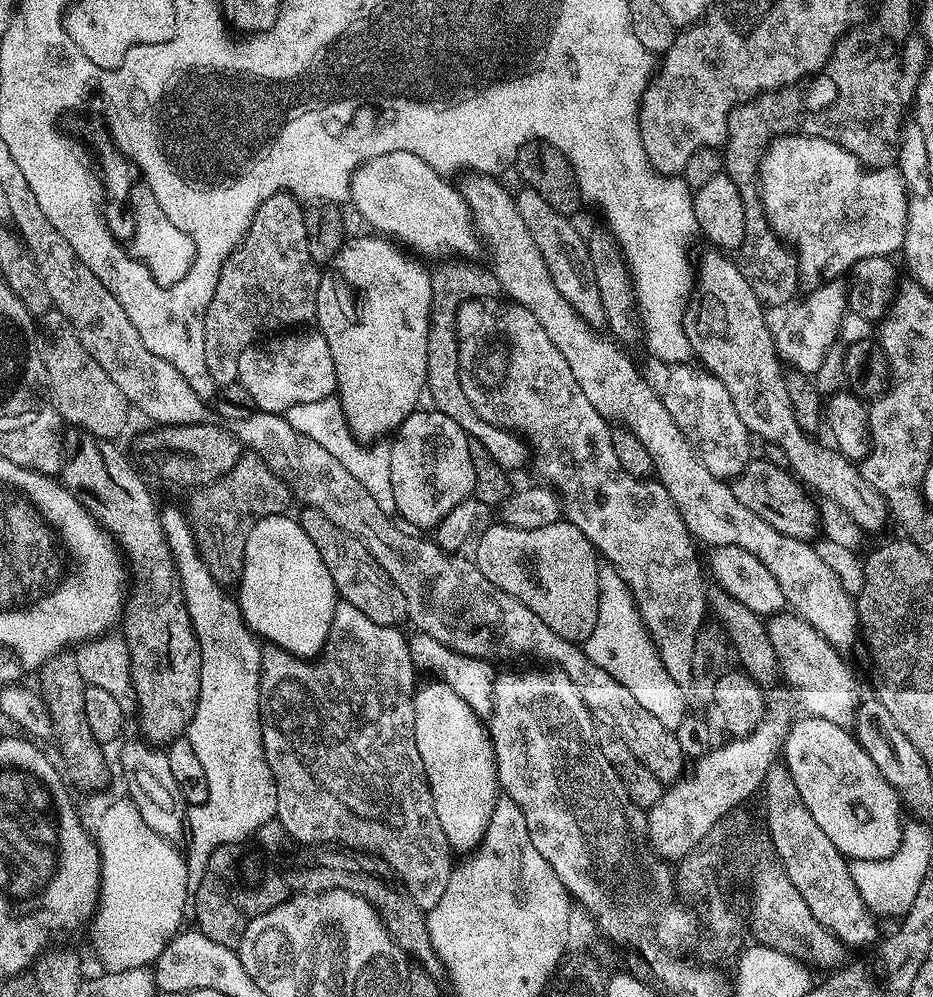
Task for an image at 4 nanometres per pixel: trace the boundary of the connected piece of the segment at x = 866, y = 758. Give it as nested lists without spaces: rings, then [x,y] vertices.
[[[804,714],[797,724],[793,723],[789,727],[782,760],[787,764],[794,782],[798,785],[798,794],[802,794],[802,802],[806,802],[806,810],[814,814],[814,822],[822,826],[826,838],[830,838],[830,842],[834,842],[837,850],[849,861],[885,860],[900,849],[906,827],[905,821],[900,821],[902,797],[879,773],[878,766],[871,761],[870,755],[849,729],[838,726],[834,722],[826,722],[826,718]]]

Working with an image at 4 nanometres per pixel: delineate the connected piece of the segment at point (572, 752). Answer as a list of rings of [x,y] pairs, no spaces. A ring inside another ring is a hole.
[[[549,668],[550,670],[514,670],[504,674],[497,673],[493,679],[490,689],[490,712],[492,708],[492,717],[487,717],[486,727],[489,736],[492,737],[492,749],[496,755],[496,778],[499,787],[502,789],[503,795],[508,796],[518,806],[518,810],[522,810],[522,818],[526,818],[526,830],[530,830],[530,842],[534,842],[534,850],[538,850],[538,854],[542,854],[542,858],[546,858],[546,862],[550,862],[550,866],[554,870],[554,874],[558,874],[558,878],[562,882],[562,886],[566,886],[569,896],[577,905],[580,904],[596,919],[596,924],[600,927],[600,932],[608,940],[613,940],[616,944],[621,944],[625,949],[630,950],[632,940],[636,940],[636,936],[632,936],[632,932],[640,932],[640,928],[644,928],[644,932],[648,932],[648,940],[644,940],[644,948],[656,948],[656,944],[664,944],[664,940],[660,940],[660,932],[668,932],[668,944],[676,944],[676,940],[680,940],[680,932],[688,932],[688,916],[684,916],[684,912],[680,912],[680,908],[672,908],[673,904],[678,901],[678,880],[674,875],[674,868],[665,857],[657,855],[657,849],[649,843],[648,834],[648,813],[640,805],[634,802],[634,798],[630,798],[627,786],[622,782],[620,772],[614,766],[610,766],[610,758],[606,758],[606,754],[602,754],[602,749],[598,747],[598,738],[594,738],[594,726],[592,725],[592,712],[586,706],[586,702],[580,693],[580,687],[574,683],[573,679],[564,671],[557,668]],[[652,920],[668,920],[668,924],[660,924],[660,928],[656,928],[656,924],[652,924]]]

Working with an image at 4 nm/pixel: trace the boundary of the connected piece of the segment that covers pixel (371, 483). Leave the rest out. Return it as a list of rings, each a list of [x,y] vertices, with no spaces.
[[[333,394],[326,398],[318,398],[318,402],[302,402],[299,406],[290,406],[290,410],[286,410],[282,415],[294,430],[298,430],[298,434],[304,434],[306,438],[312,438],[314,442],[318,442],[322,450],[327,450],[345,470],[350,470],[350,474],[354,474],[354,478],[358,478],[358,482],[362,482],[362,486],[370,490],[374,502],[382,506],[386,515],[391,517],[397,515],[398,510],[394,506],[394,489],[390,483],[392,445],[388,442],[372,442],[369,443],[372,445],[367,448],[364,445],[367,443],[357,436],[348,424],[346,414],[340,405],[339,395]]]

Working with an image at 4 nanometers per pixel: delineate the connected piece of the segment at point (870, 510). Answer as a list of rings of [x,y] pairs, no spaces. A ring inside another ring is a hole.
[[[708,250],[700,260],[700,269],[694,272],[694,287],[689,295],[688,303],[684,306],[684,333],[692,347],[692,356],[707,371],[712,373],[730,394],[730,402],[734,402],[734,410],[738,410],[738,418],[742,418],[742,426],[753,437],[761,436],[761,441],[782,446],[789,459],[788,468],[797,481],[803,485],[813,484],[823,499],[832,499],[841,506],[852,523],[865,533],[874,532],[886,520],[886,505],[882,497],[862,478],[857,465],[838,452],[835,447],[819,448],[813,437],[804,433],[794,422],[794,410],[790,406],[788,381],[782,369],[782,362],[776,355],[775,342],[764,321],[765,305],[750,290],[750,282],[740,272],[739,263],[729,258],[723,251]]]

